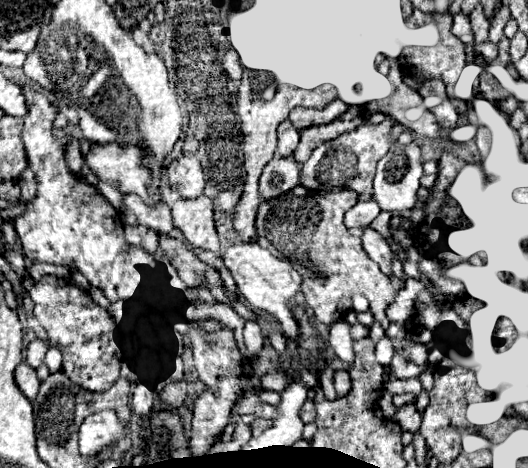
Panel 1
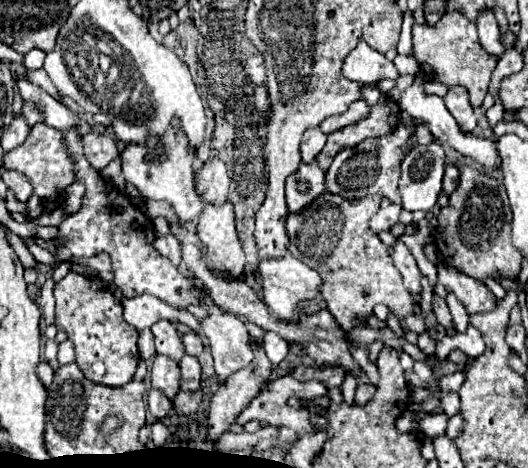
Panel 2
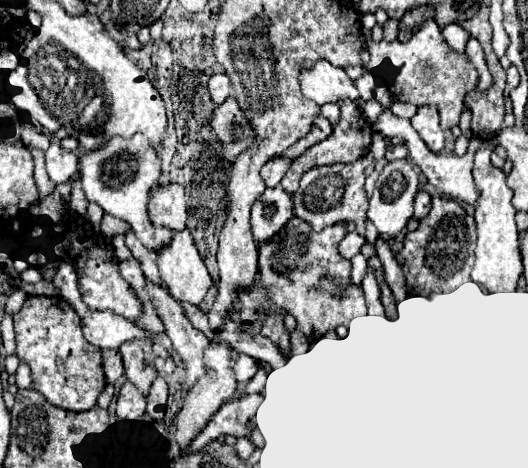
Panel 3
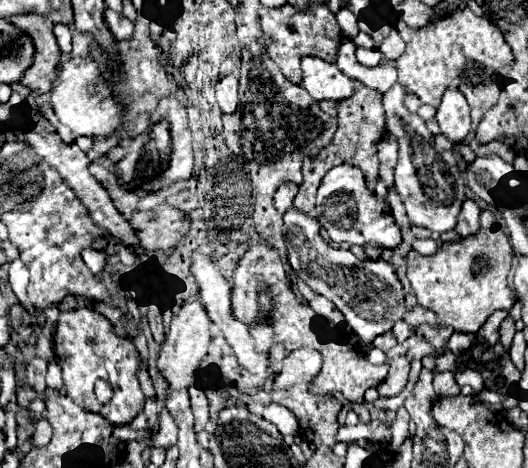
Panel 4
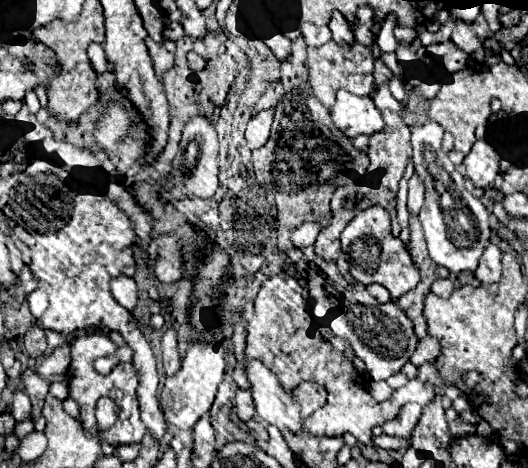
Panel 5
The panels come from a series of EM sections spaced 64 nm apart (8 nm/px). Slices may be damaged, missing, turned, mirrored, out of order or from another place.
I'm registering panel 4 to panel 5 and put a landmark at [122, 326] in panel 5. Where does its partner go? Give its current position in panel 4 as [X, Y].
[103, 299]

